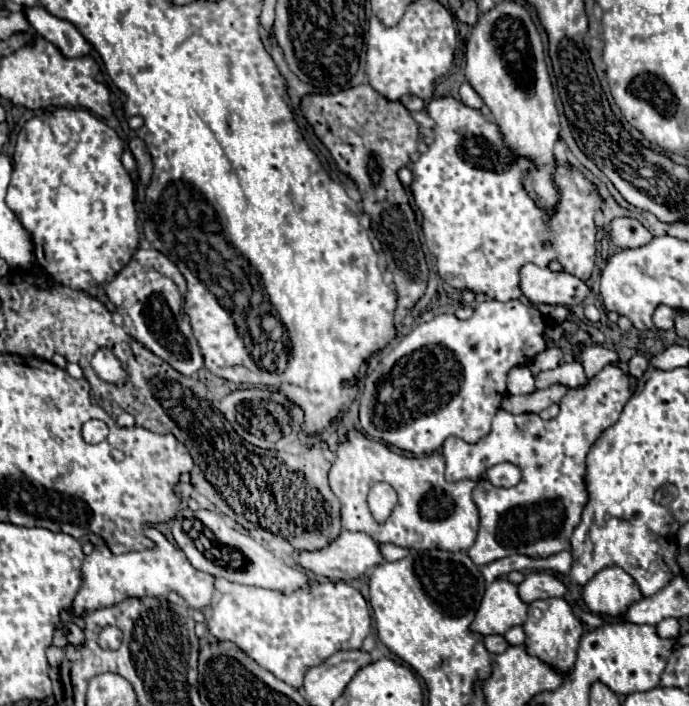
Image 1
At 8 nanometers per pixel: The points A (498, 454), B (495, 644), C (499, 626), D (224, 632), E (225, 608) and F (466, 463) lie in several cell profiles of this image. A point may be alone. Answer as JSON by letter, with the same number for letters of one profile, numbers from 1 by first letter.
{"A":1,"B":2,"C":3,"D":4,"E":4,"F":1}

